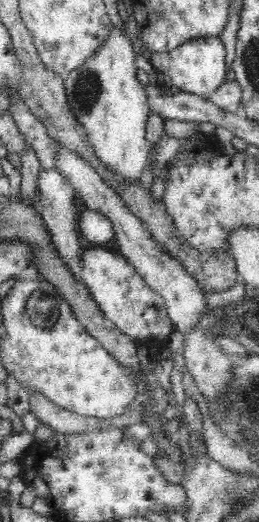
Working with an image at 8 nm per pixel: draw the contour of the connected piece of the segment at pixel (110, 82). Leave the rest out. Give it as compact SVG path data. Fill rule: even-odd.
M112 25L95 54L65 78L70 109L88 131L96 155L110 169L130 179L143 174L151 148L146 131L152 111L147 88L138 79L136 55L126 30Z

